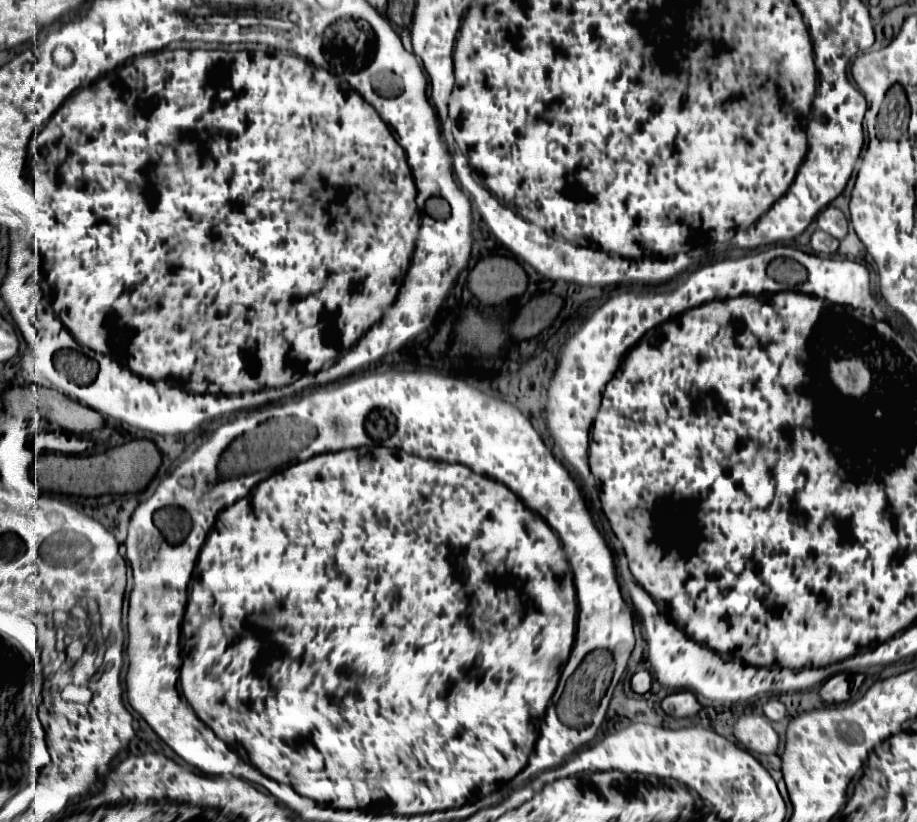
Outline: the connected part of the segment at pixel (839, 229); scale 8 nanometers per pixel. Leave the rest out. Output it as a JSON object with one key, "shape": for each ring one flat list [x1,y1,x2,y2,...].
{"shape":[[834,206,824,208,818,214,818,220,816,222,818,222,818,228,820,230,828,232,830,236,834,236,838,240,842,240,846,236,846,232,848,232,848,220,846,220,846,216,842,214,842,210,838,210]]}

